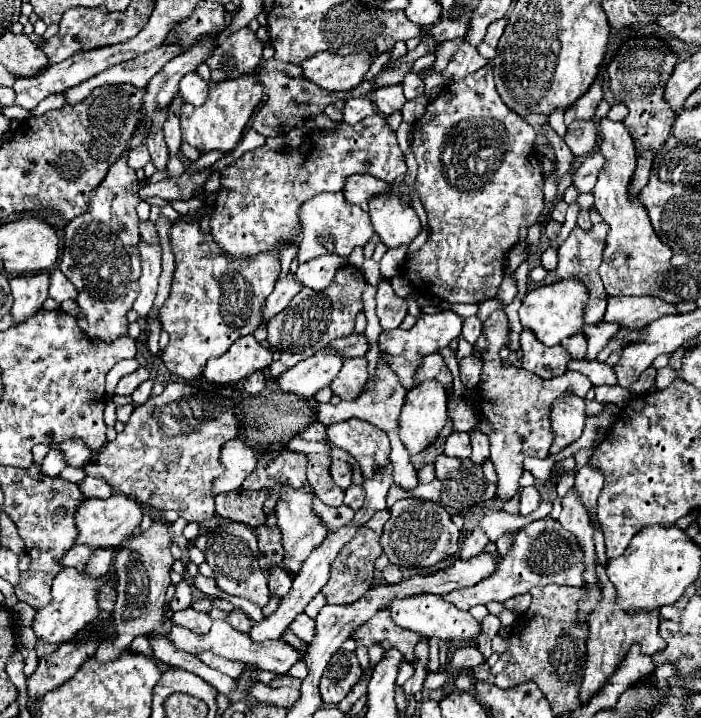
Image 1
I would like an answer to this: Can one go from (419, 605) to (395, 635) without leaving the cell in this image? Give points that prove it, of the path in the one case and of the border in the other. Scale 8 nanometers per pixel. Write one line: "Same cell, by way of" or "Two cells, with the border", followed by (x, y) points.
Two cells, with the border (390, 607), (391, 616), (393, 617), (393, 620), (399, 626), (401, 626), (401, 628), (408, 628), (412, 631), (421, 633), (425, 638)

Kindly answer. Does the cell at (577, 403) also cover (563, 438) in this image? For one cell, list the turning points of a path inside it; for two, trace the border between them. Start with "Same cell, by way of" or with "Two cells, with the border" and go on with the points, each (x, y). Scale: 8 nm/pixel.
Same cell, by way of (573, 422)

